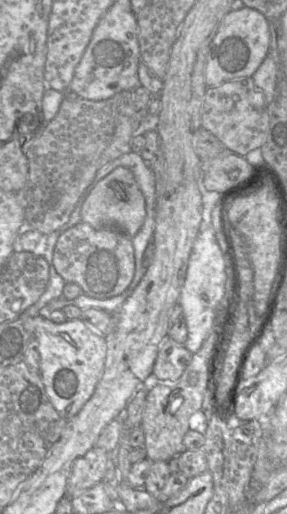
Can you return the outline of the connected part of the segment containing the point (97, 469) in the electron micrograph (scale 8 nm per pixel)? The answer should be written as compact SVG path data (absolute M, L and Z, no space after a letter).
M95 446L77 458L67 481L67 496L77 496L101 483L107 470L109 453Z

